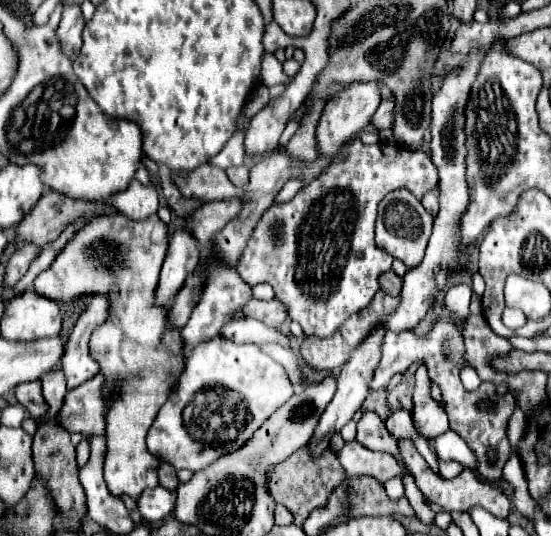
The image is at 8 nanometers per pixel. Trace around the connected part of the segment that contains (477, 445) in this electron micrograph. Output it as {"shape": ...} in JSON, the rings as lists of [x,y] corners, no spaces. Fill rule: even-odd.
{"shape":[[[442,316],[438,318],[434,324],[432,324],[432,330],[418,336],[414,334],[412,330],[410,332],[400,332],[400,334],[394,334],[388,330],[386,338],[384,338],[384,352],[382,352],[382,360],[380,360],[380,366],[376,368],[376,374],[374,374],[374,380],[370,384],[370,390],[384,390],[390,382],[390,378],[398,372],[404,370],[404,364],[424,364],[428,368],[428,376],[434,384],[440,386],[442,390],[442,406],[444,406],[444,412],[448,414],[448,422],[450,422],[450,430],[454,430],[456,434],[460,434],[464,438],[464,442],[470,446],[470,450],[476,454],[476,472],[488,480],[488,482],[502,482],[504,476],[502,476],[502,468],[504,464],[508,462],[508,458],[512,456],[512,446],[508,442],[508,436],[506,436],[506,428],[508,428],[508,418],[512,416],[514,412],[514,398],[510,394],[502,396],[502,402],[498,402],[498,408],[496,412],[492,414],[486,414],[486,412],[480,412],[476,410],[476,396],[496,396],[496,386],[490,384],[490,382],[482,382],[480,388],[476,388],[474,392],[468,392],[464,390],[462,386],[462,380],[460,380],[460,370],[465,365],[464,361],[464,338],[463,338],[463,325],[462,322],[454,320],[454,316]],[[448,342],[449,356],[446,357],[442,354],[442,344]],[[494,446],[498,450],[498,457],[494,464],[488,464],[486,460],[486,450]]]}

